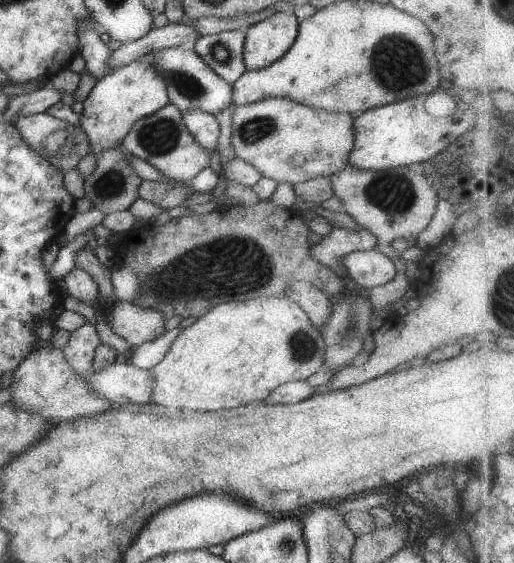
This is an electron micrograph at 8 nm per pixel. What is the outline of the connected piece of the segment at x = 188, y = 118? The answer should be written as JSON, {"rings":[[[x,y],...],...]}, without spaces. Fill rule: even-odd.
{"rings":[[[200,109],[182,111],[182,117],[184,125],[192,133],[196,143],[200,143],[204,147],[204,151],[214,153],[217,150],[218,137],[221,134],[217,117],[206,111],[200,111]]]}

